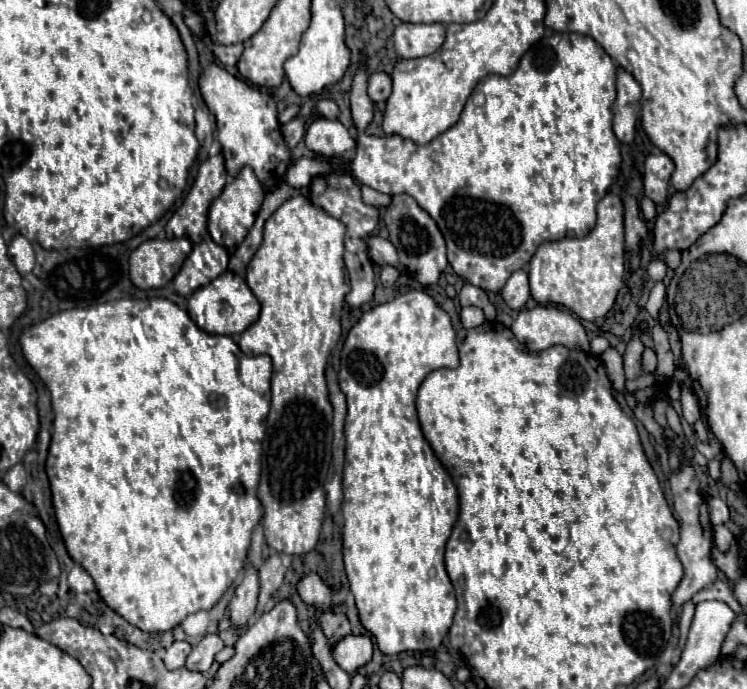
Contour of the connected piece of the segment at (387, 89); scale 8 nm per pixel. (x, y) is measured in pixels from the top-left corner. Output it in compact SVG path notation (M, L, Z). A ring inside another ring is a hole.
M383 71L373 73L373 75L369 77L367 93L369 93L369 97L371 97L375 103L387 101L389 95L391 95L391 79L389 79L389 75L383 73Z

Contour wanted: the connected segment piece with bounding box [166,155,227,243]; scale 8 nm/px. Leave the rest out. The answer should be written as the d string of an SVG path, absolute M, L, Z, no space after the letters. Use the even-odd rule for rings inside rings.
M219 155L209 157L199 167L199 175L185 197L183 205L176 210L166 225L168 238L186 237L191 243L201 243L207 237L207 211L225 187L227 171L221 155L221 173L219 173Z

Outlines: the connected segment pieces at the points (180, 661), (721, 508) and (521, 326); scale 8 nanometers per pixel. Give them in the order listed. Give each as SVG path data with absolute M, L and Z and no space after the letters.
M175 641L167 649L167 653L163 657L163 663L165 663L167 669L179 669L179 667L185 665L185 659L187 659L189 653L191 653L191 645L187 641Z
M719 497L708 499L709 518L712 525L727 523L730 519L730 511L724 500Z
M537 305L535 309L521 309L517 319L511 325L511 331L517 337L517 341L527 345L527 349L531 349L531 351L543 351L553 345L565 345L569 349L589 351L589 339L587 339L587 333L585 333L581 321L567 311L561 311L559 307Z

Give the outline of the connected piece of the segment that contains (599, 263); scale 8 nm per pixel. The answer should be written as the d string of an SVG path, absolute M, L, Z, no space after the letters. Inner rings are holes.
M605 195L597 205L597 225L583 239L559 239L541 243L529 261L531 297L545 305L557 303L585 321L605 317L613 307L625 275L623 249L623 201L617 195Z

